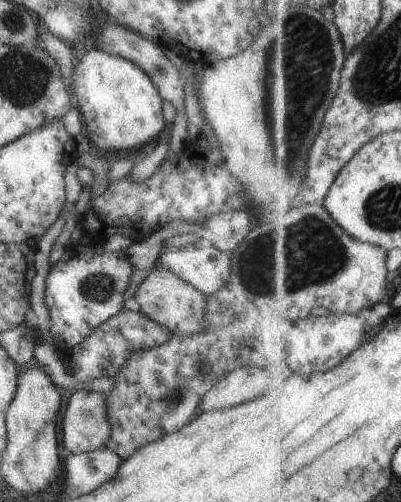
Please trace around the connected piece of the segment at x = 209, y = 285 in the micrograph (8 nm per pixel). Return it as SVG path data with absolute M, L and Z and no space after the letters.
M201 240L198 248L161 251L155 267L167 269L205 296L220 289L228 279L230 254Z

